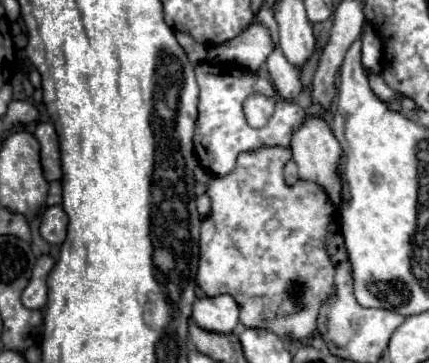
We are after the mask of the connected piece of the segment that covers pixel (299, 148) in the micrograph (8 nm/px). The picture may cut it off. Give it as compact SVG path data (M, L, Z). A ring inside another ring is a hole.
M308 115L302 121L302 125L294 131L292 141L290 141L290 151L292 151L292 159L298 165L300 177L322 183L322 187L326 189L330 201L334 205L338 205L340 187L338 187L338 175L336 175L336 161L338 161L338 155L342 153L342 147L338 143L338 139L334 137L332 129L328 127L326 119L322 119L320 115Z

